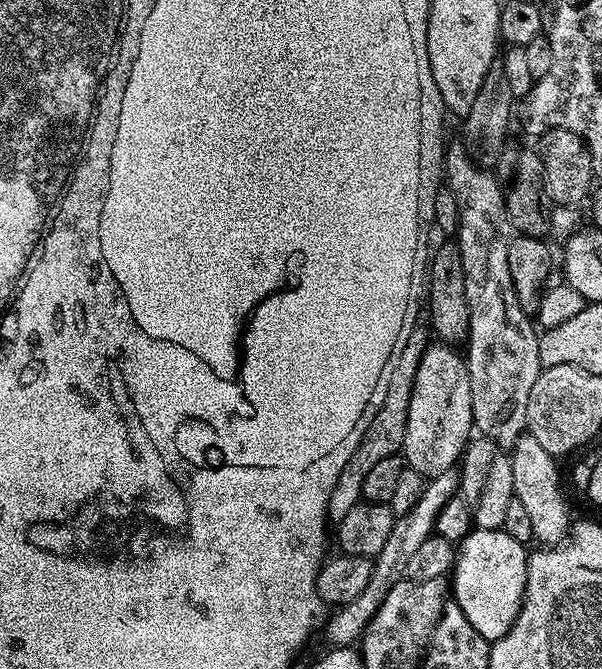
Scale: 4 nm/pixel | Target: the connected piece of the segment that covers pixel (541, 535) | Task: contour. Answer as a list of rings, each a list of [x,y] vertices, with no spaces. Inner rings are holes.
[[[531,434],[519,436],[515,444],[510,449],[512,457],[512,469],[514,470],[514,499],[522,502],[530,517],[530,523],[534,525],[534,537],[541,545],[551,546],[559,544],[570,531],[570,519],[568,520],[568,504],[564,501],[564,492],[560,489],[560,472],[556,469],[557,457],[551,456],[546,450],[542,450],[542,445],[538,443],[538,438]]]

